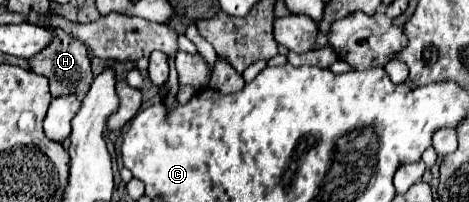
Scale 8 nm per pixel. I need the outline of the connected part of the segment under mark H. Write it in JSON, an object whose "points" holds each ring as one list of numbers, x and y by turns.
{"points":[[55,30,55,40,53,44,49,44,45,50,41,50,37,56,29,58,31,70,37,74,43,74,49,78,49,86,51,86,51,94,53,96,69,96,69,94,77,94,77,96,85,96,89,92,89,86,93,82,93,74,91,74,91,66,89,66,89,54,85,44,73,40,69,34,65,34,63,30]]}

